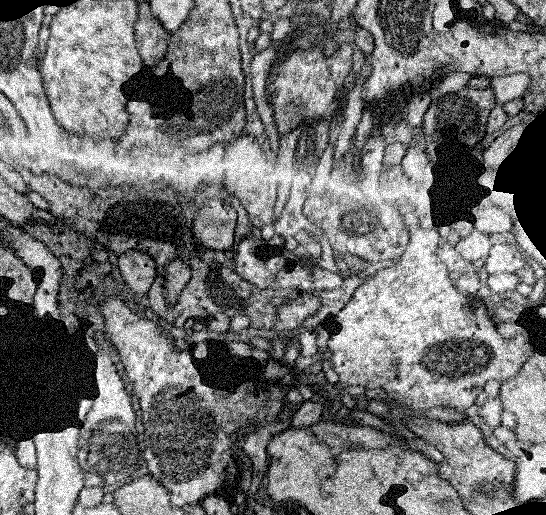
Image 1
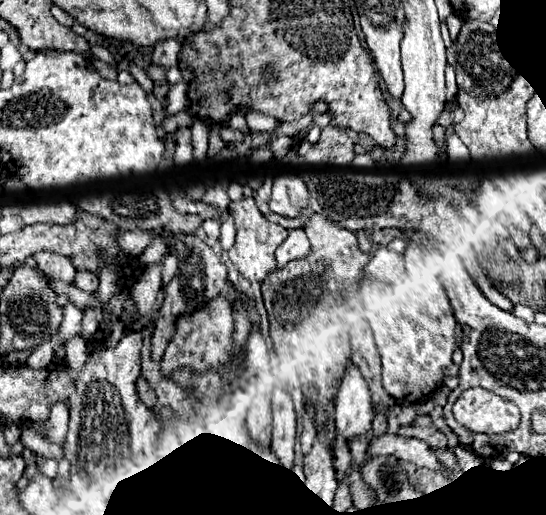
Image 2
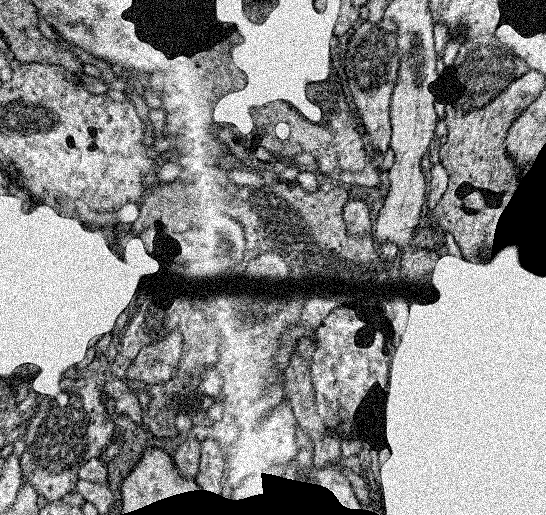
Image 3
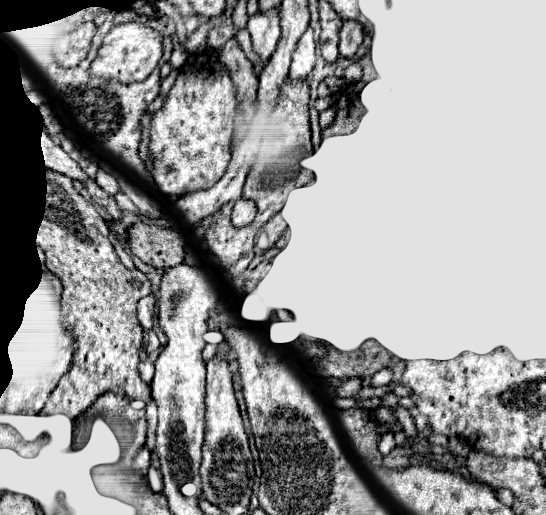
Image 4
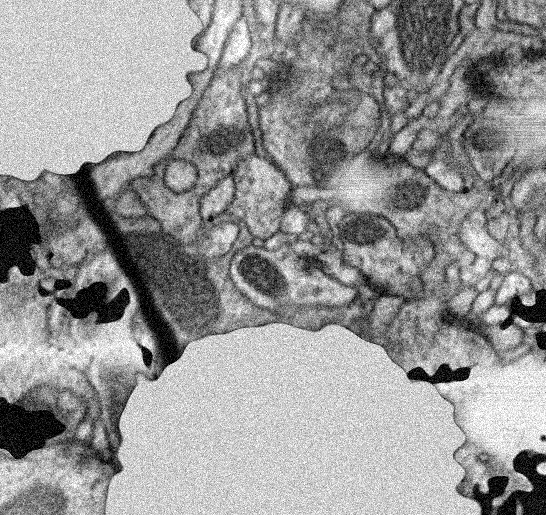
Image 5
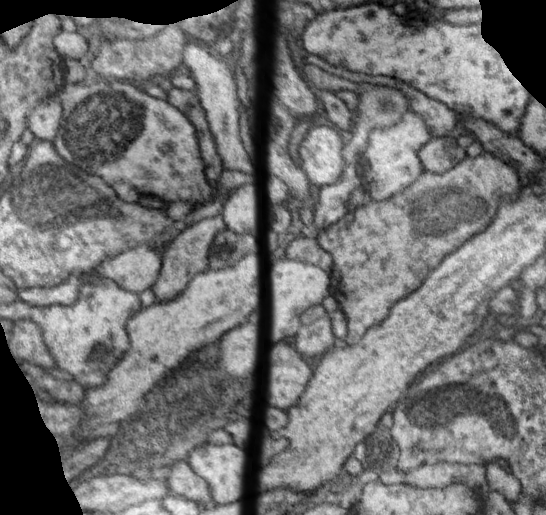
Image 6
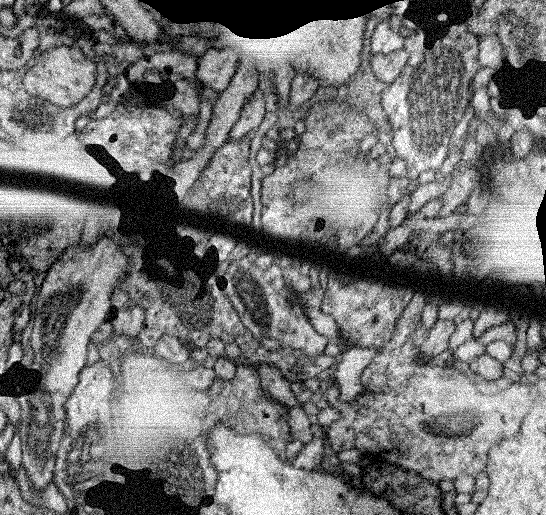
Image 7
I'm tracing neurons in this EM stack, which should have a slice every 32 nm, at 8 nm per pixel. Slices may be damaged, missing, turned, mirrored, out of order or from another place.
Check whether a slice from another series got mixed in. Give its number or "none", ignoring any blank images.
6

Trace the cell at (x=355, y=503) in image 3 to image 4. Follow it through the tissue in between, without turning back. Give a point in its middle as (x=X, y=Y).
(x=207, y=1)

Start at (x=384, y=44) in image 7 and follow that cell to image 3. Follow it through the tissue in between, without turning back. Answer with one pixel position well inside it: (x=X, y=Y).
(x=101, y=496)

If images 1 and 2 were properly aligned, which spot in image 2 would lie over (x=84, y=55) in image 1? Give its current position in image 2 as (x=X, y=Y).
(x=418, y=332)

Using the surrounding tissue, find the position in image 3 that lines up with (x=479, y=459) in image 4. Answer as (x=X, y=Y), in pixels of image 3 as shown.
(x=70, y=67)

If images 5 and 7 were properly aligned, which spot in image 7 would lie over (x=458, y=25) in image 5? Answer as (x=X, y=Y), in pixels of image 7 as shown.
(x=470, y=95)

